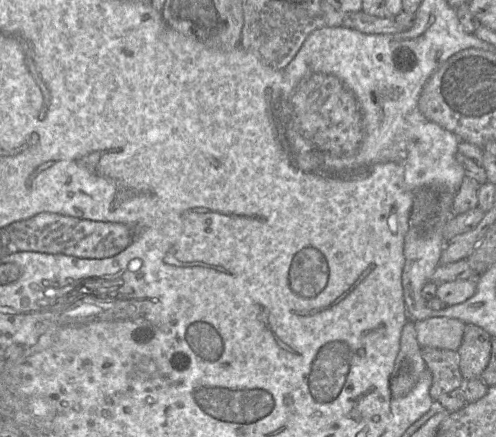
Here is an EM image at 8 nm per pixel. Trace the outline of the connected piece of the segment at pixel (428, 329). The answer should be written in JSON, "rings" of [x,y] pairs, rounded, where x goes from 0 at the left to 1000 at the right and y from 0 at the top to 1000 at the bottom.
{"rings":[[[871,725],[837,735],[841,778],[851,794],[921,803],[940,741],[917,728]]]}

